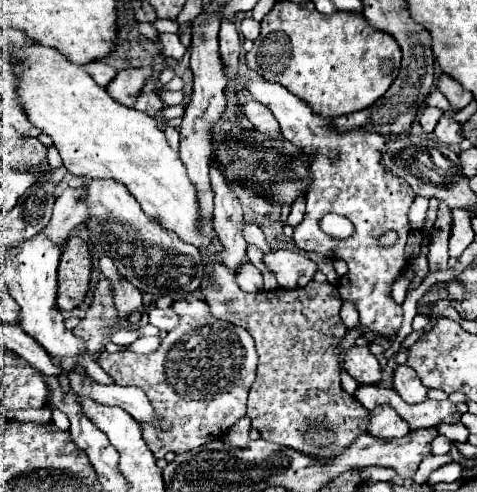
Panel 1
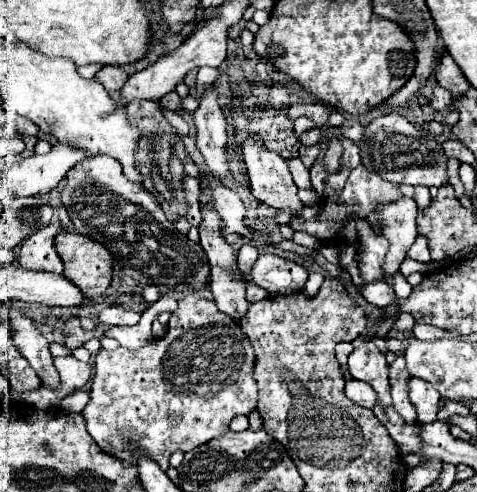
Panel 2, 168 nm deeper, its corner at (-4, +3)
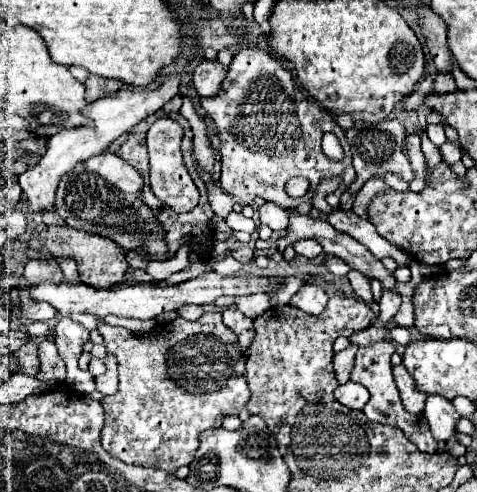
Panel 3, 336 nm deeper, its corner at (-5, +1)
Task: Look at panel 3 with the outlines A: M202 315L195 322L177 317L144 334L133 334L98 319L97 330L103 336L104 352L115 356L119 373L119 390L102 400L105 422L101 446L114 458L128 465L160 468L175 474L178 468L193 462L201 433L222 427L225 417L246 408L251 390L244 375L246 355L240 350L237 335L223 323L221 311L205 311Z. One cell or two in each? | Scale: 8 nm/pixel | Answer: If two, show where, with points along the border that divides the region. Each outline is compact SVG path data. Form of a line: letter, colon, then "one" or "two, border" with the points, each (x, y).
A: one

